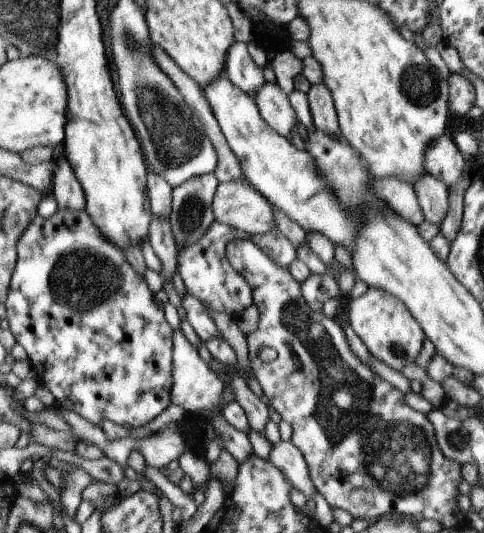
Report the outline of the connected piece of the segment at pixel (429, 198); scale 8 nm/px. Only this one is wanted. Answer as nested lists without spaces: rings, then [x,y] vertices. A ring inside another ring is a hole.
[[[425,174],[414,187],[426,221],[431,224],[442,224],[450,209],[447,184],[431,174]]]

